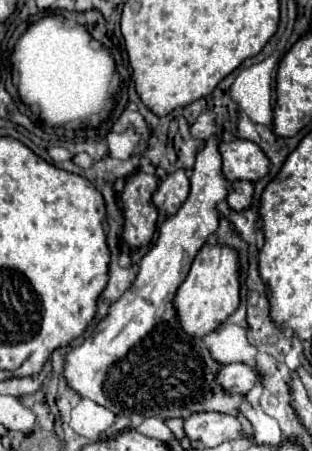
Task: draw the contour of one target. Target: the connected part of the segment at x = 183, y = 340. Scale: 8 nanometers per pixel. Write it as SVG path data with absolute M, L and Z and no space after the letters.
M212 137L198 153L190 177L190 193L178 213L162 223L158 241L142 257L132 287L110 305L108 315L96 325L94 333L80 347L66 353L62 373L66 385L82 399L92 399L116 415L140 413L160 419L186 419L198 411L238 415L236 405L240 405L244 395L228 395L214 383L220 365L212 359L202 339L182 331L172 305L176 289L188 275L198 249L218 229L216 203L228 195L218 143L220 137Z

